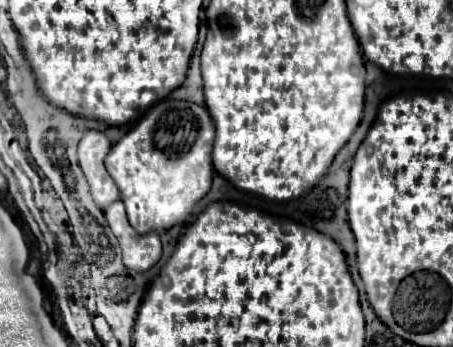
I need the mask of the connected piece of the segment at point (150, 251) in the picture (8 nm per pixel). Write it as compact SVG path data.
M121 200L113 202L105 210L105 218L109 222L109 228L119 240L119 246L123 250L123 264L131 270L145 272L151 266L155 266L161 258L161 240L155 232L151 234L137 234L133 226L127 220L125 206Z

